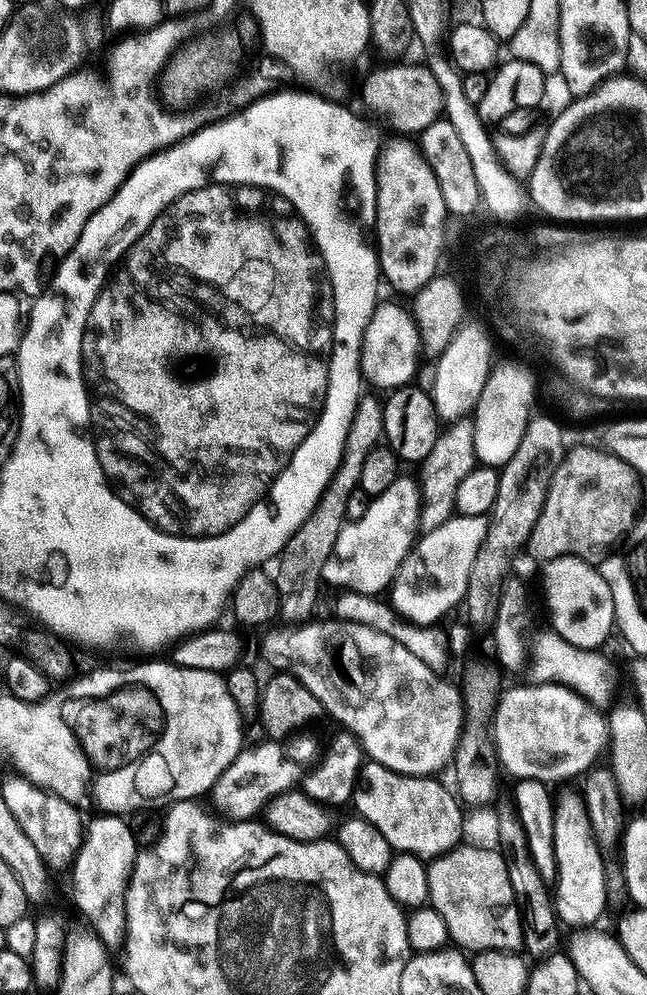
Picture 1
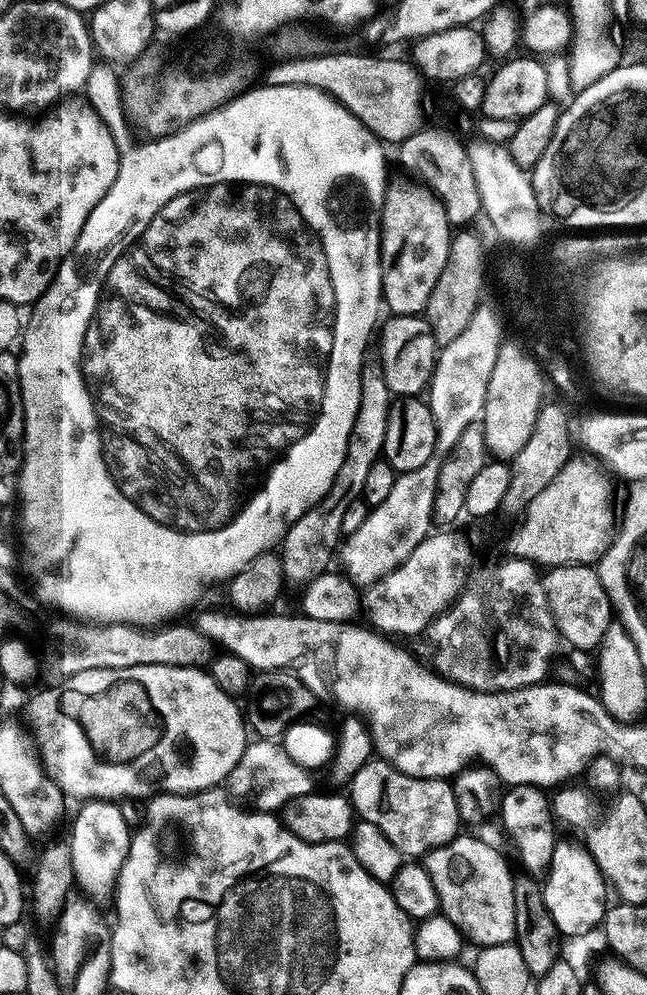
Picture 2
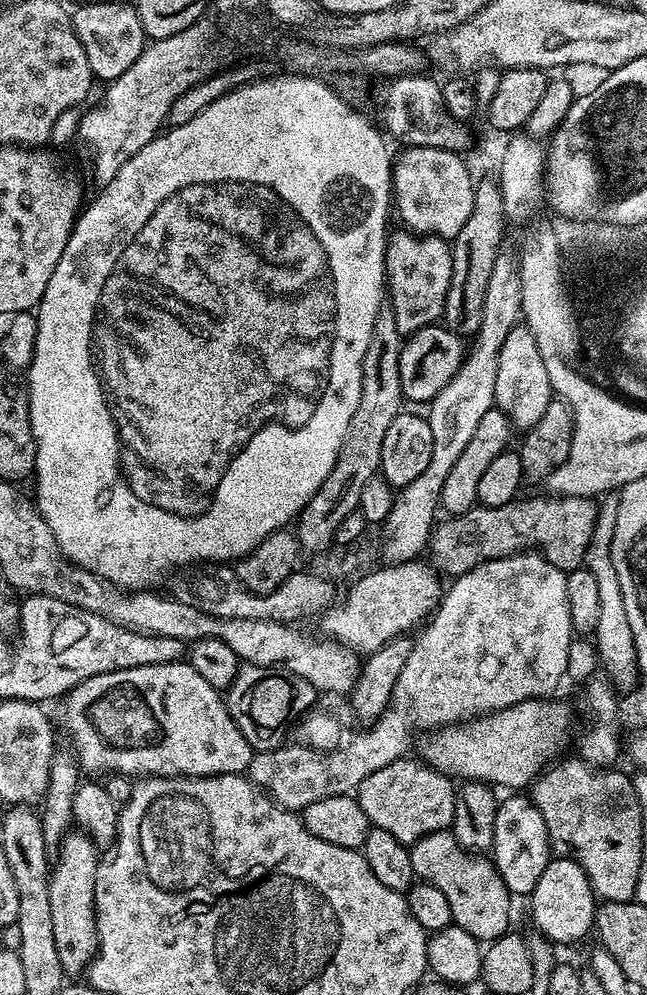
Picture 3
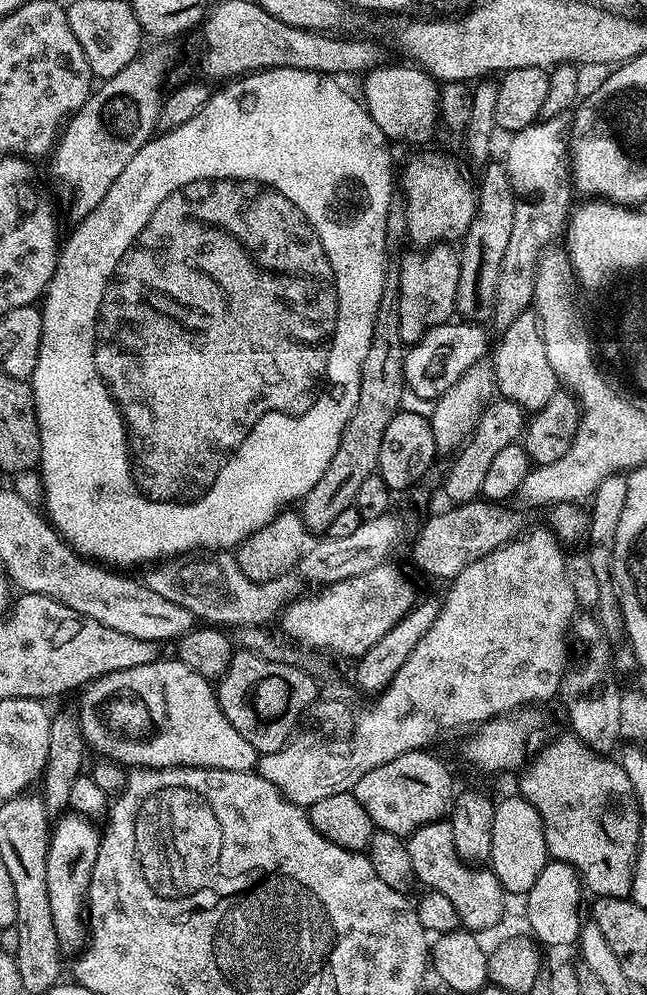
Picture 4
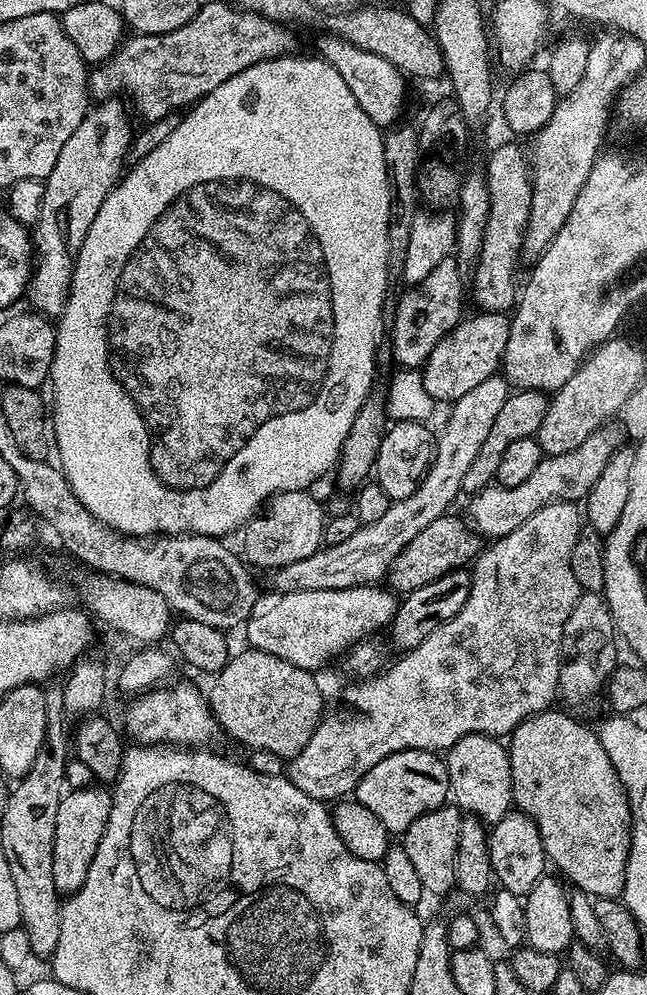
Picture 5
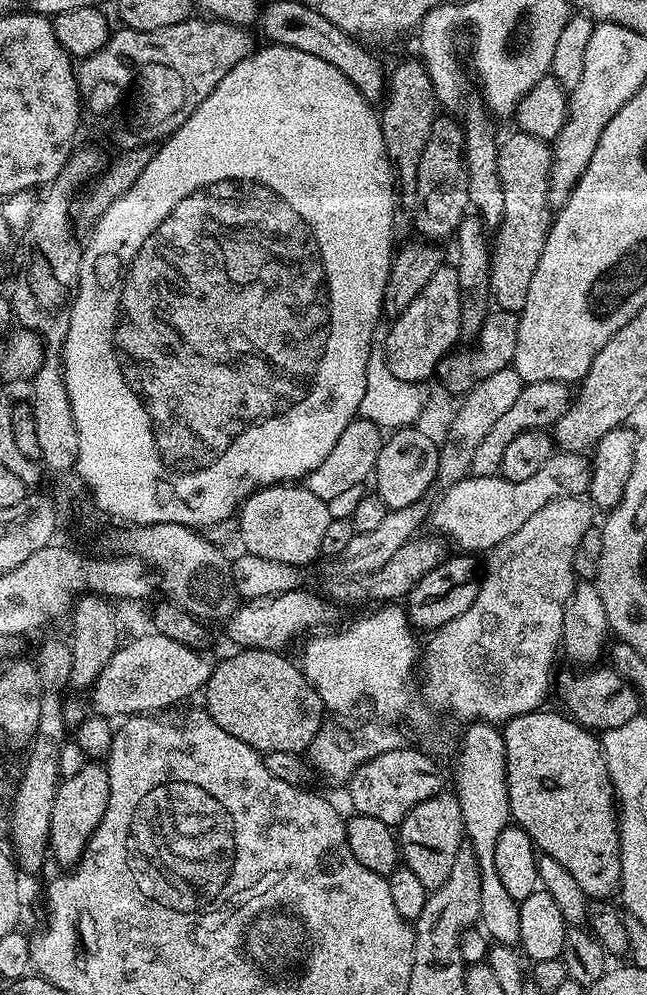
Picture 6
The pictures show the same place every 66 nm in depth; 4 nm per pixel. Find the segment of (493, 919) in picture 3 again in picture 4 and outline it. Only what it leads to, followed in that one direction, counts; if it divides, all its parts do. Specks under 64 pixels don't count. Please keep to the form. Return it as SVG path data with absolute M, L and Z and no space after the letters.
M447 819L435 820L414 830L406 843L417 881L425 884L425 889L446 894L454 910L458 910L458 918L465 929L480 934L483 928L492 928L499 922L506 899L504 888L492 871L476 869L458 858L454 850L454 830Z

